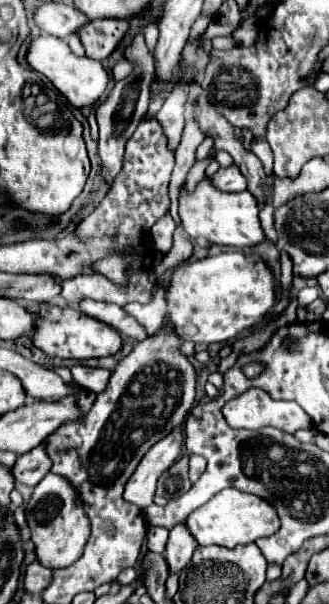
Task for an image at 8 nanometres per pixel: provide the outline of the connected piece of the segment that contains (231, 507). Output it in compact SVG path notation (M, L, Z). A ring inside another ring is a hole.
M227 488L227 490L221 490L215 498L211 498L205 506L197 508L185 520L185 526L199 542L199 546L217 544L225 548L235 548L239 544L249 544L249 542L255 542L257 538L275 534L279 528L279 518L273 506L269 506L269 502L265 502L263 498L239 492L235 488Z

